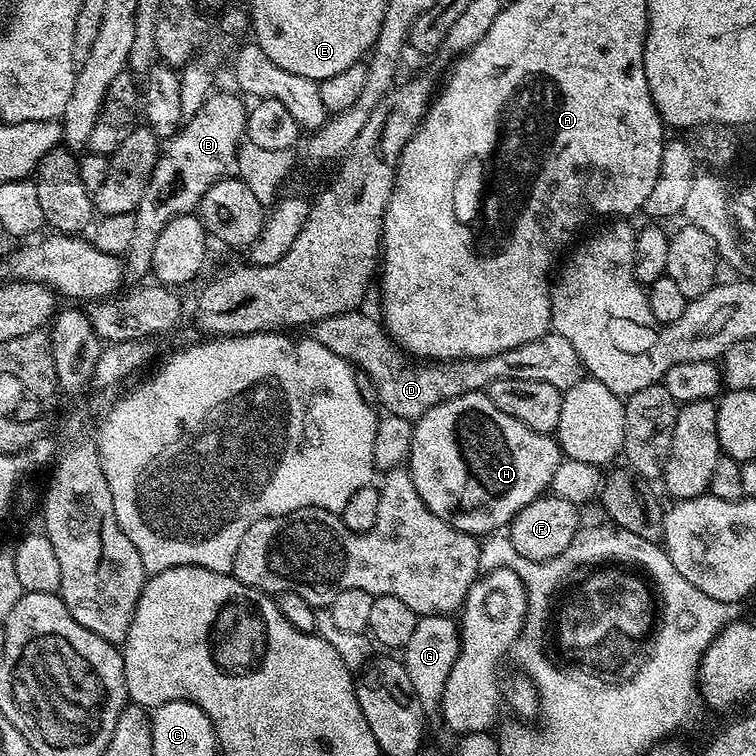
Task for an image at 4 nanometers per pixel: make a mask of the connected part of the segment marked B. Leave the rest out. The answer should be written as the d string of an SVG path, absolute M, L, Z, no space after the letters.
M213 91L212 95L206 98L206 102L202 102L202 110L198 110L198 114L187 117L180 130L167 141L166 147L161 151L158 162L154 166L154 174L150 174L150 186L146 186L146 194L142 194L142 202L138 202L136 207L134 239L130 241L130 250L126 254L126 272L129 277L144 275L147 277L151 273L154 245L158 242L158 234L166 230L166 222L195 213L200 207L200 200L206 194L206 190L210 190L210 186L216 180L225 179L235 165L236 149L245 139L244 127L248 108L243 104L245 101L235 91L232 92Z

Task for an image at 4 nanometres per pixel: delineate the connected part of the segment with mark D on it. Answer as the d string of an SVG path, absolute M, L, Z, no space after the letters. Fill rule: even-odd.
M349 310L331 316L317 322L314 336L334 350L338 358L347 360L354 368L369 376L370 382L376 387L379 407L384 407L383 411L389 416L414 422L434 405L462 394L483 391L494 381L540 381L564 391L572 389L586 376L577 351L566 338L553 332L484 359L417 362L406 355L404 349L385 331L383 323L373 316L367 316L364 310Z

